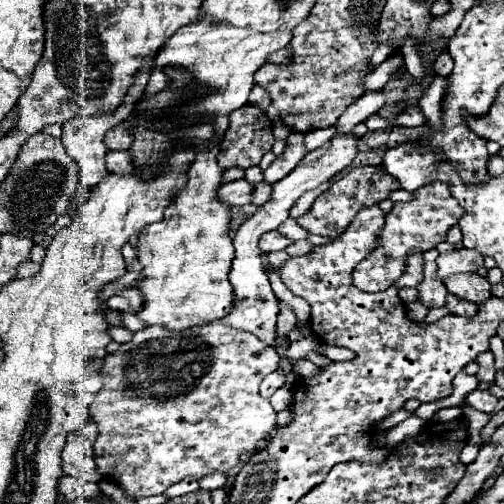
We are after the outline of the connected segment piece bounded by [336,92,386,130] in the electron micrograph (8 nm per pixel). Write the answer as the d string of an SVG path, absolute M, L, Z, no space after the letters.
M366 92L356 100L338 120L336 130L352 130L358 122L364 122L366 118L378 114L378 110L386 104L386 98L382 92Z

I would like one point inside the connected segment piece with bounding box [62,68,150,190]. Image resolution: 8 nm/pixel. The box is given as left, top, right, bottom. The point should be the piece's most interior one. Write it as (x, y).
(83, 138)

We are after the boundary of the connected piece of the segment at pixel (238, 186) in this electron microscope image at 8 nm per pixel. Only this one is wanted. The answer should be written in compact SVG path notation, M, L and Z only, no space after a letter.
M234 180L224 184L218 190L218 196L222 202L230 204L230 206L242 206L242 204L250 204L252 202L252 194L254 194L254 184L250 184L248 180Z

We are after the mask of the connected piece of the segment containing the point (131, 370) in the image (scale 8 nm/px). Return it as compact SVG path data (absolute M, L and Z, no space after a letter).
M218 320L180 332L162 330L162 326L148 326L136 332L132 342L106 354L100 368L104 386L90 406L90 416L100 428L94 444L96 470L108 480L122 484L130 498L164 494L168 486L186 476L200 480L216 470L234 470L240 458L262 448L276 428L276 412L270 400L258 394L258 386L266 374L276 370L278 362L280 356L274 348L250 332L232 330L232 326Z

